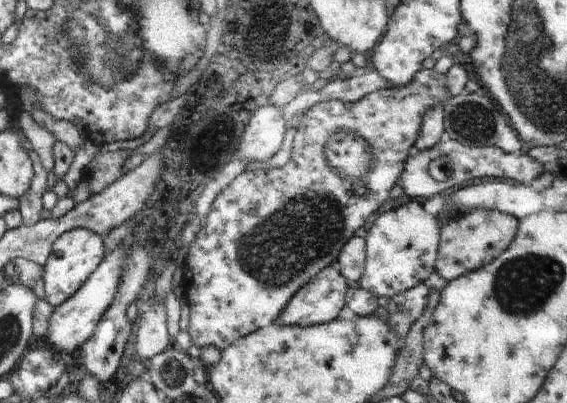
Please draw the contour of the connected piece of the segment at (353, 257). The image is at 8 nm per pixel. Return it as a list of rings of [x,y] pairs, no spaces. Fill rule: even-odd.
[[[360,232],[353,236],[340,251],[334,268],[353,286],[363,275],[366,260],[366,241]]]

